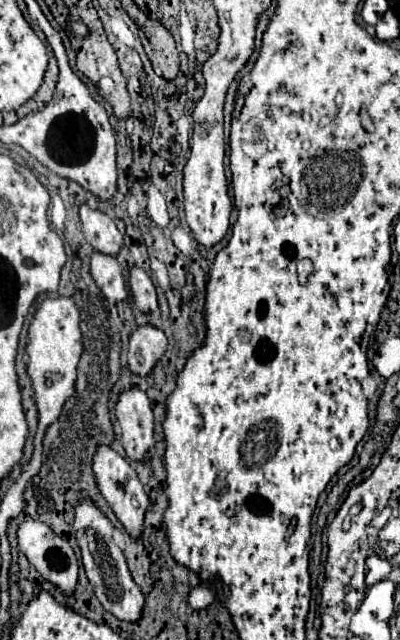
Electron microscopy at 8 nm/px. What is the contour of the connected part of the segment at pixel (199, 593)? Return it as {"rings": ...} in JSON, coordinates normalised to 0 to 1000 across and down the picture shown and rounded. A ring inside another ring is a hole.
{"rings":[[[495,914],[480,927],[475,927],[475,948],[480,952],[515,952],[530,945],[530,936],[525,936],[525,920],[515,914]]]}

